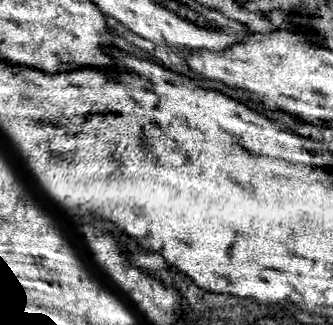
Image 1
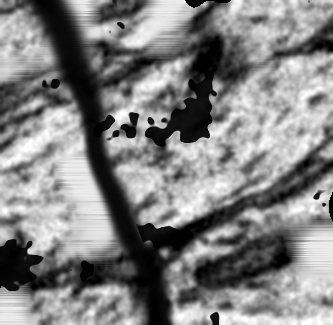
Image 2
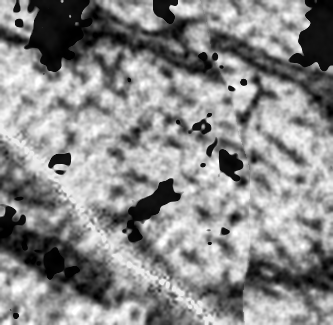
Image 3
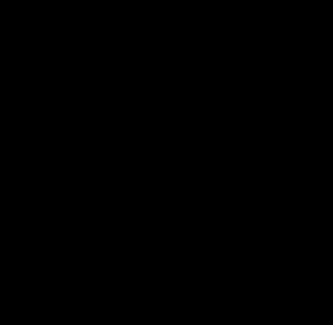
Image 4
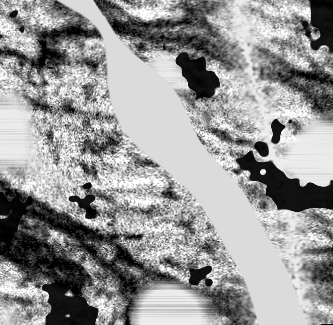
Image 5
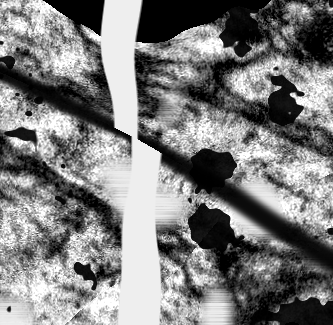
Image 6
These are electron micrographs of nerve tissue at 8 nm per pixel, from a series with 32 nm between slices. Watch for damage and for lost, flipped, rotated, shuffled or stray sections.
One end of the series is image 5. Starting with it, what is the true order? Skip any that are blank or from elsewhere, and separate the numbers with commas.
5, 3, 2, 1, 6

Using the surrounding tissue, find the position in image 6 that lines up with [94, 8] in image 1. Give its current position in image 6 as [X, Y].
[73, 31]

